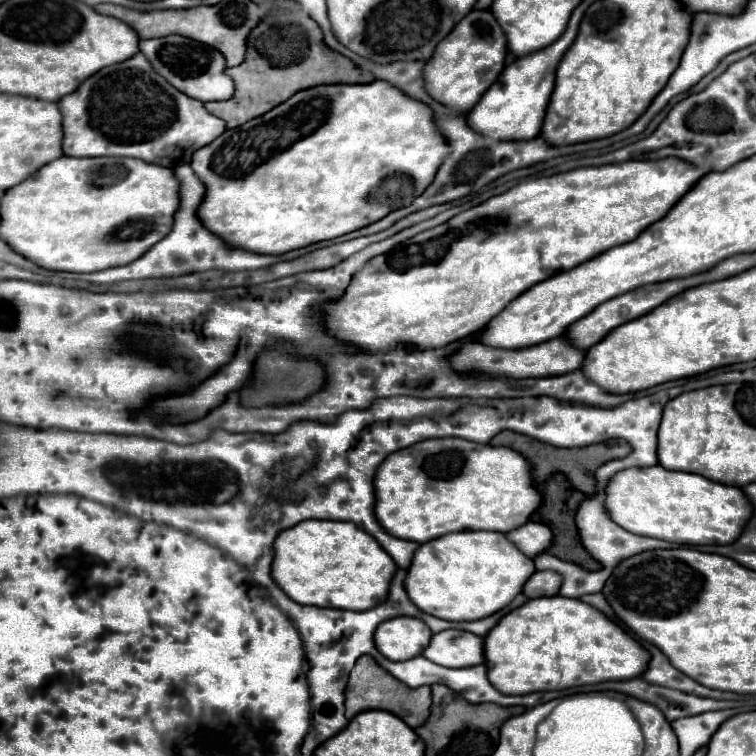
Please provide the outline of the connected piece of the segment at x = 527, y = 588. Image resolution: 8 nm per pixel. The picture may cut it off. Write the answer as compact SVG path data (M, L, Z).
M536 571L530 581L524 585L524 595L534 599L534 597L554 597L558 595L562 585L562 575L554 571Z

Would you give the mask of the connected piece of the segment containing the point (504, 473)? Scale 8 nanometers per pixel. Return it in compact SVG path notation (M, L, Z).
M428 439L396 451L378 467L376 479L376 519L394 537L428 543L454 531L500 531L508 533L528 521L540 507L540 493L532 479L532 465L510 447L480 445L466 439Z

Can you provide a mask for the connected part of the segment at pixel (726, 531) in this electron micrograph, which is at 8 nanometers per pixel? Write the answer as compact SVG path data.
M662 465L616 473L606 487L606 509L612 521L626 531L678 545L732 543L742 535L754 511L740 487L722 485L696 473L668 471Z

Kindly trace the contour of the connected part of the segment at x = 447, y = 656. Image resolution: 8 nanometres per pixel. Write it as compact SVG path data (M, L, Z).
M460 629L440 631L432 637L430 645L424 649L422 655L436 665L452 667L452 669L482 665L484 639Z

